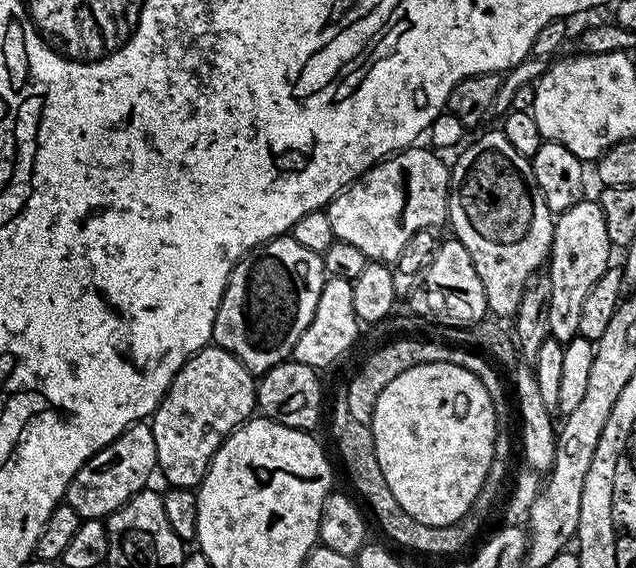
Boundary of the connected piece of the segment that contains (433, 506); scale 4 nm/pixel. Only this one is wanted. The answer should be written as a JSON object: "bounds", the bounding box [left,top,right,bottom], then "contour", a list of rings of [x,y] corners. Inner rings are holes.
{"bounds":[372,363,497,527],"contour":[[[426,363],[390,379],[372,408],[372,434],[378,467],[382,467],[382,476],[394,499],[398,499],[398,507],[406,515],[414,515],[418,523],[434,527],[462,520],[472,510],[488,478],[492,459],[497,456],[496,424],[496,408],[486,387],[470,371],[454,363]]]}

